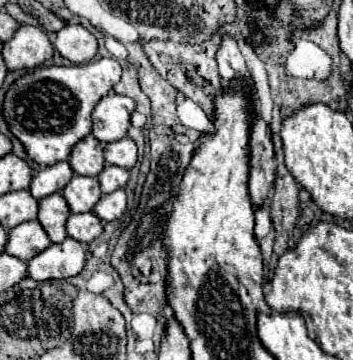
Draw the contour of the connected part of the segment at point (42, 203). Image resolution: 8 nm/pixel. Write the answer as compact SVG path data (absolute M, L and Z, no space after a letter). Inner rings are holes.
M57 192L51 196L45 196L43 200L39 200L39 214L37 220L43 226L43 230L47 232L49 240L59 244L67 238L65 232L65 220L69 216L69 206L65 204L65 198Z

